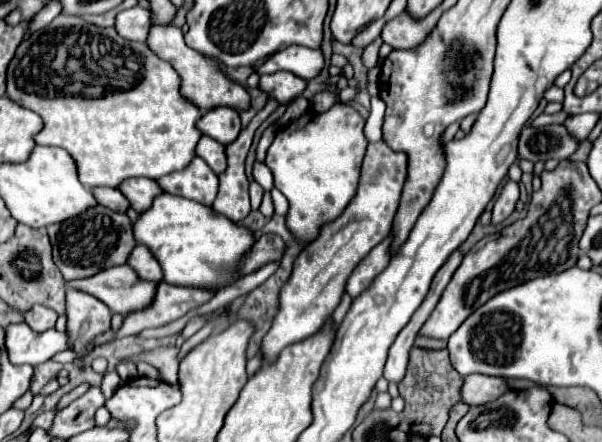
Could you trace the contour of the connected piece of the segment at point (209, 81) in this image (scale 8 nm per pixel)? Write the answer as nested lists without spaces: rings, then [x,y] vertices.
[[[154,25],[150,29],[150,35],[148,35],[148,41],[150,49],[160,57],[160,59],[166,59],[180,75],[182,79],[182,95],[186,99],[190,99],[194,105],[198,105],[202,109],[202,113],[214,109],[214,107],[232,107],[236,111],[246,111],[250,109],[250,93],[246,91],[246,87],[242,87],[240,83],[234,83],[232,79],[226,77],[226,73],[220,69],[218,63],[212,61],[212,57],[204,57],[202,53],[190,49],[186,43],[184,43],[184,35],[182,35],[182,29],[180,27],[174,27],[174,25]]]

